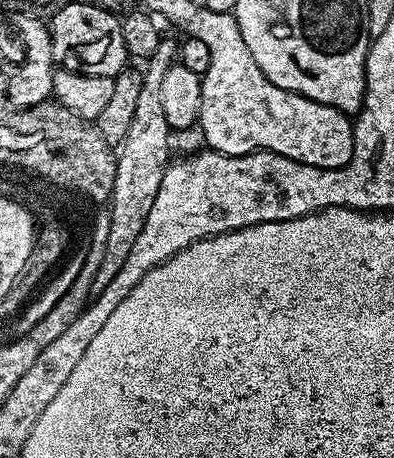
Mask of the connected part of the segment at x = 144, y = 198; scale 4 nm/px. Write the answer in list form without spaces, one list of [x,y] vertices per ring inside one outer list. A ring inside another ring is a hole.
[[[163,38],[155,54],[151,54],[144,61],[145,68],[143,67],[135,115],[131,117],[131,126],[116,153],[115,186],[107,201],[109,229],[105,239],[103,262],[100,263],[91,285],[94,293],[107,290],[111,278],[115,278],[119,270],[123,270],[123,262],[127,262],[131,249],[135,246],[135,238],[139,238],[139,230],[143,230],[143,222],[147,222],[147,214],[151,210],[151,205],[155,203],[155,194],[159,194],[159,185],[163,183],[163,174],[171,163],[171,155],[169,156],[171,129],[167,117],[163,115],[163,74],[167,74],[167,70],[178,56],[178,41]]]

